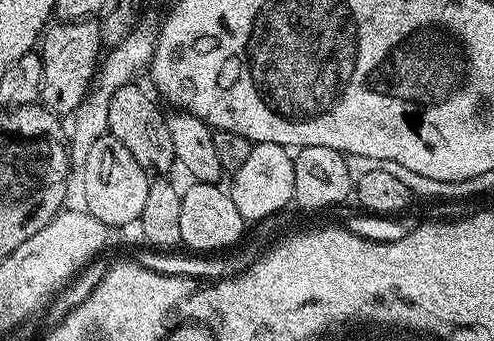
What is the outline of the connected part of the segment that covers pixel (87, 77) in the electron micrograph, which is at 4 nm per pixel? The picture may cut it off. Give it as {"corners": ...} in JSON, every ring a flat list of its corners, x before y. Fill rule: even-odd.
{"corners":[[83,18,80,22,55,21,47,25,40,39,40,53,44,64,41,105,59,116,73,115,89,92,104,54,101,25,94,18]]}

